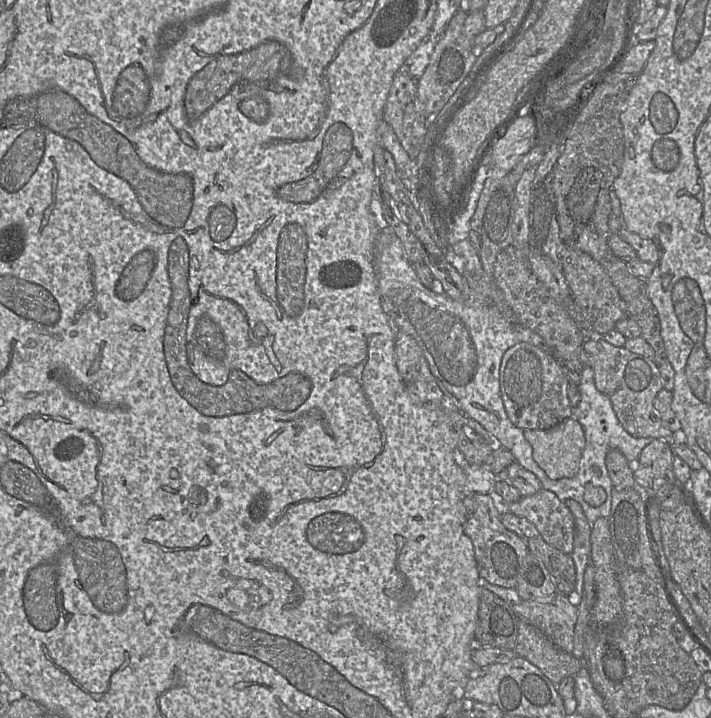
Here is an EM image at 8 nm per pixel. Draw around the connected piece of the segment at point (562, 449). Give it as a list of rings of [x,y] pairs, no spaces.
[[[569,417],[547,430],[524,430],[524,437],[532,446],[533,459],[551,480],[577,475],[585,448],[584,430],[577,420]]]

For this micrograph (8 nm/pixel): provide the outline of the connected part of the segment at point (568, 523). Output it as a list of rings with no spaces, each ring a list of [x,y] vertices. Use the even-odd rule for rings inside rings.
[[[541,489],[536,494],[522,497],[519,501],[510,504],[500,504],[503,510],[524,517],[540,532],[546,543],[559,551],[571,555],[574,542],[574,517],[566,504],[552,491]]]

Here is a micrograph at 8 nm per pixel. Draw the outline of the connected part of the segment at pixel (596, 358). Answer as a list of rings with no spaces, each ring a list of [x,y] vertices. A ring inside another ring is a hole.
[[[588,336],[583,344],[583,351],[588,365],[594,371],[596,388],[609,397],[623,428],[636,438],[659,439],[673,447],[675,435],[663,425],[653,405],[657,394],[664,388],[658,365],[645,356],[611,345],[597,336]]]

